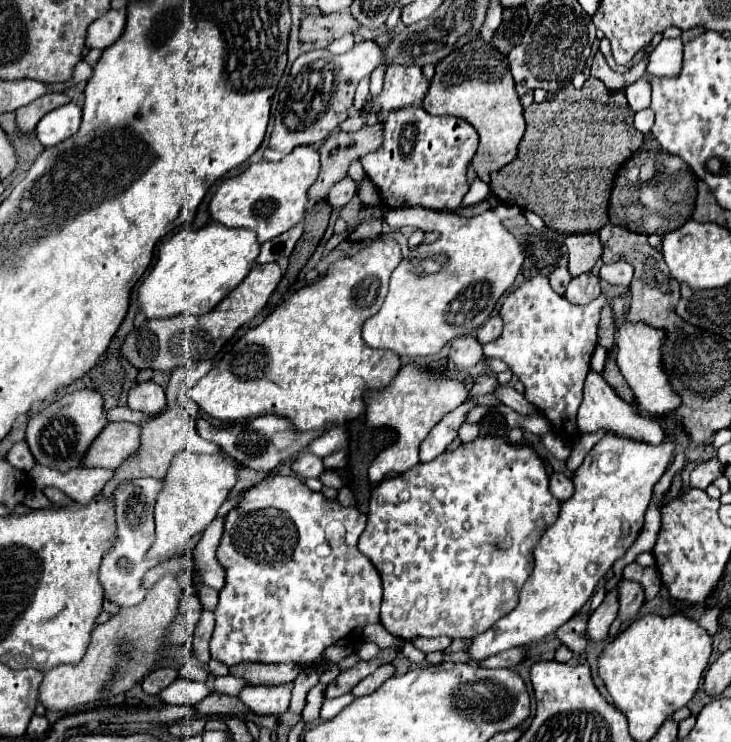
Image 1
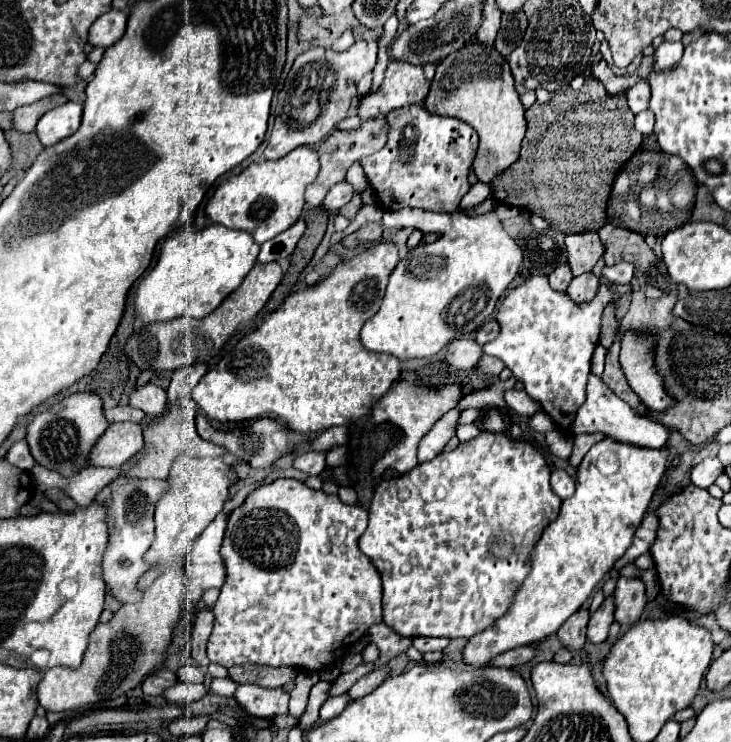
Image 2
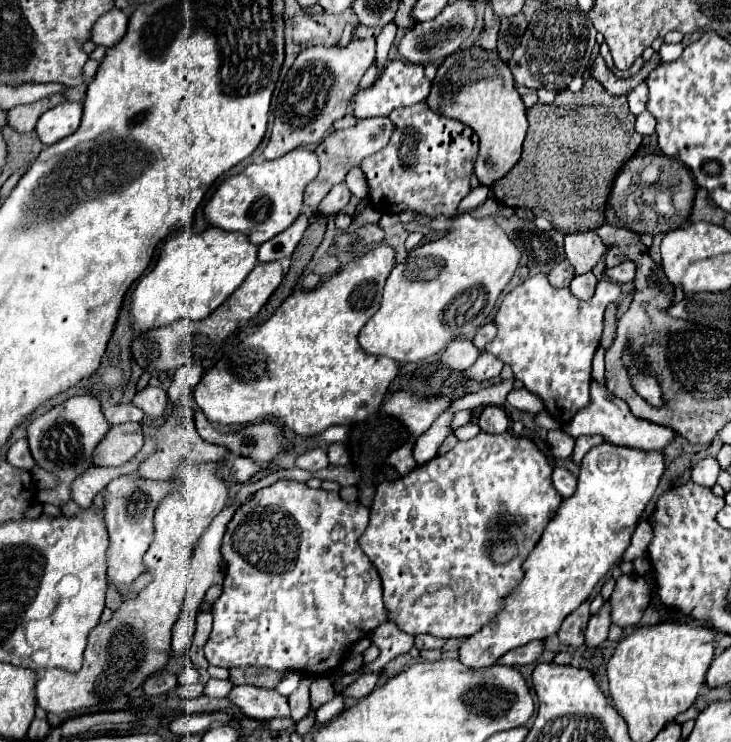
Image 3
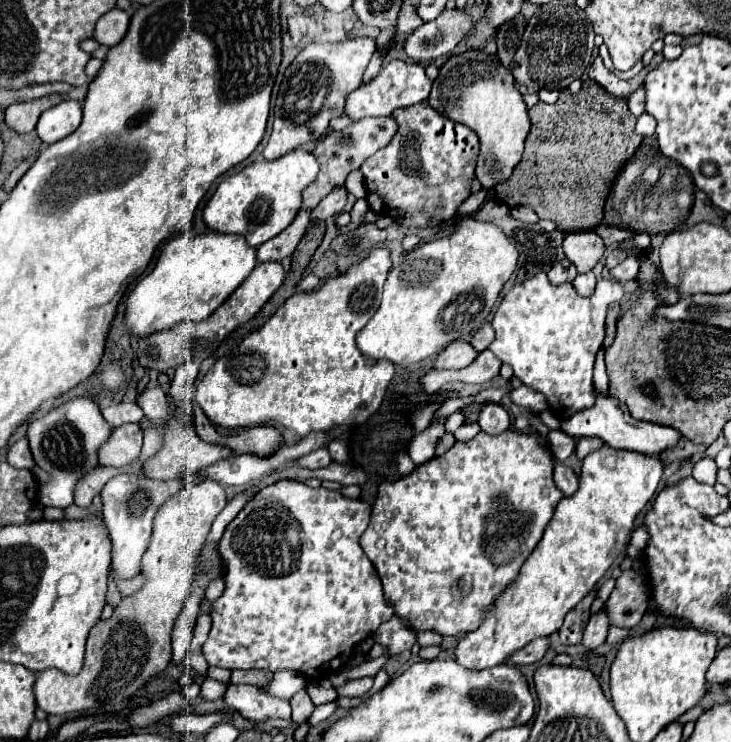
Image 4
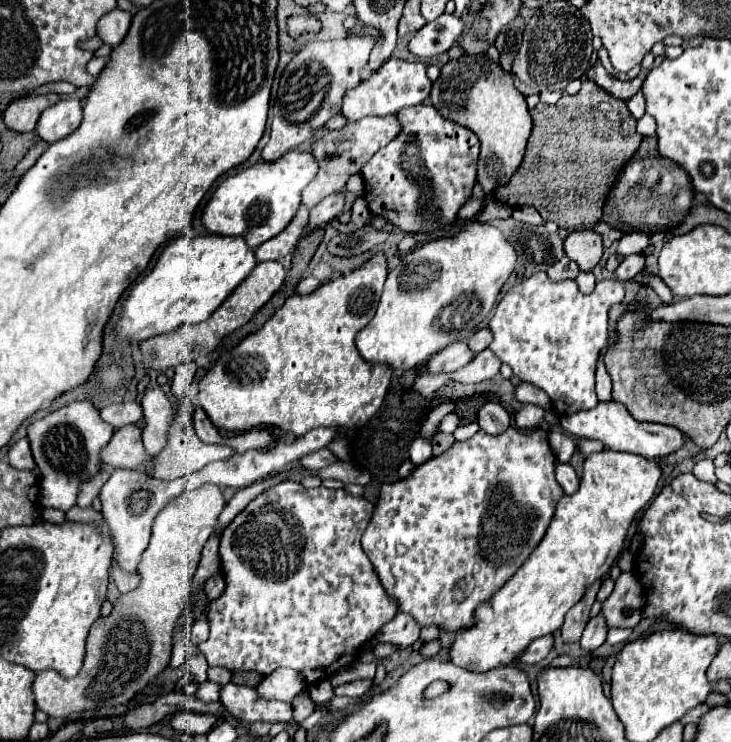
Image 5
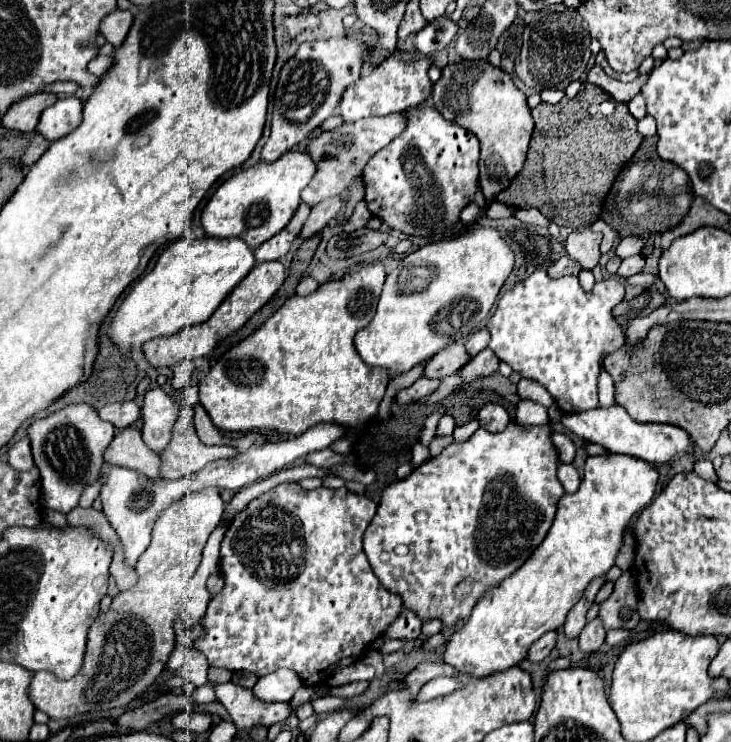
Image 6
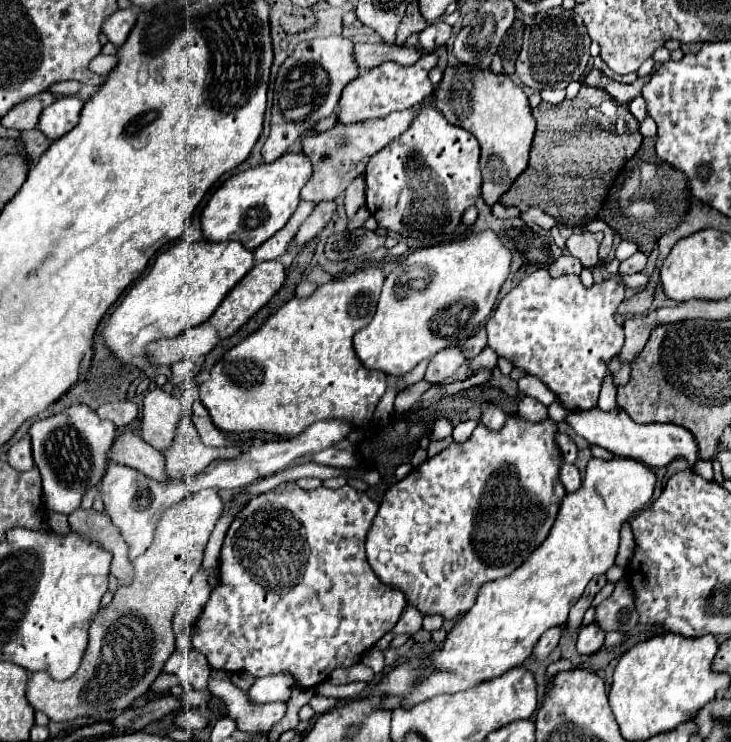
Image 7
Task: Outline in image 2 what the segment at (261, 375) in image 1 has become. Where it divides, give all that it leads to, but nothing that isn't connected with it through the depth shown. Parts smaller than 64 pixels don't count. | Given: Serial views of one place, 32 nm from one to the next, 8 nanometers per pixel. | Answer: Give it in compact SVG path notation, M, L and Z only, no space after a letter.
M378 242L374 244L372 248L364 250L362 254L350 258L350 260L342 260L336 264L336 268L330 272L328 278L316 282L314 286L310 288L304 288L304 290L298 290L294 294L290 294L276 312L272 312L266 322L256 328L254 332L250 332L248 336L244 336L232 350L232 354L228 354L226 358L222 358L208 374L202 376L202 380L196 384L196 388L192 390L192 398L198 402L198 406L204 410L204 414L210 418L210 420L218 420L218 422L248 422L248 420L258 420L260 416L274 416L278 420L284 420L288 424L288 428L292 428L294 432L300 432L300 434L316 434L316 432L322 432L330 426L342 426L342 424L350 424L354 420L360 420L362 416L366 416L370 412L370 404L374 404L374 400L380 398L380 394L384 394L390 384L400 376L400 360L396 360L392 354L384 354L384 352L368 352L368 348L362 346L360 342L360 328L362 324L368 320L368 316L374 316L378 310L380 310L380 304L382 304L382 298L384 298L384 292L386 292L386 284L388 284L388 276L390 272L396 268L396 264L400 262L398 258L398 248L396 244L392 242Z

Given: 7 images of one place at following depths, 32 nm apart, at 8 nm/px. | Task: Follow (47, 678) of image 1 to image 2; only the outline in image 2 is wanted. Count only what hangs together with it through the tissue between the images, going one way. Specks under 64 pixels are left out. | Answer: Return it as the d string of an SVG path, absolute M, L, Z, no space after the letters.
M178 456L170 474L168 490L156 504L156 540L146 552L144 560L160 568L160 576L146 590L144 598L136 604L122 606L110 622L98 624L90 634L90 644L78 668L56 666L44 672L38 686L38 702L50 712L84 710L98 702L106 702L130 692L150 672L162 666L166 648L170 646L172 626L182 612L184 568L182 560L190 554L194 540L216 518L228 500L228 488L236 482L236 472L222 456L198 458Z

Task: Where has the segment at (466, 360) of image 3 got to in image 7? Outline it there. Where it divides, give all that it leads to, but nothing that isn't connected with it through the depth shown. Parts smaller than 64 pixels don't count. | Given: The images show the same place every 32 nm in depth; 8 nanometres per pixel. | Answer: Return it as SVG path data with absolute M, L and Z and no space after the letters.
M460 346L444 348L444 350L440 350L440 352L430 360L430 364L428 364L428 368L426 368L424 380L432 382L432 384L440 384L440 382L444 382L446 378L450 378L464 362L466 362L466 358L464 358Z

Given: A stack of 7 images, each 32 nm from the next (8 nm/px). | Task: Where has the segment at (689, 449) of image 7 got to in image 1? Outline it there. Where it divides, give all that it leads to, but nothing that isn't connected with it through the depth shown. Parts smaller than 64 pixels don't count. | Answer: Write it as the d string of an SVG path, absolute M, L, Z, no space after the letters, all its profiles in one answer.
M590 370L586 376L586 382L584 382L584 398L582 398L582 404L578 410L578 430L580 430L580 434L584 434L584 432L596 432L600 428L604 428L608 432L616 430L618 434L628 436L628 438L642 438L644 442L652 442L652 444L660 444L664 440L664 430L658 422L636 414L634 408L628 402L624 402L616 394L616 390L612 390L612 386L604 380L602 374Z

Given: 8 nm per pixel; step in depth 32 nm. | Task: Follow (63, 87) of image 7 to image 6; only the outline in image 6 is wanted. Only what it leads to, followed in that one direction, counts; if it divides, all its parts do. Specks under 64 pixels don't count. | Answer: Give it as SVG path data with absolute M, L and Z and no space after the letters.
M54 82L48 84L46 88L42 88L42 92L54 92L54 94L62 94L62 96L72 96L78 90L78 84L74 82Z

